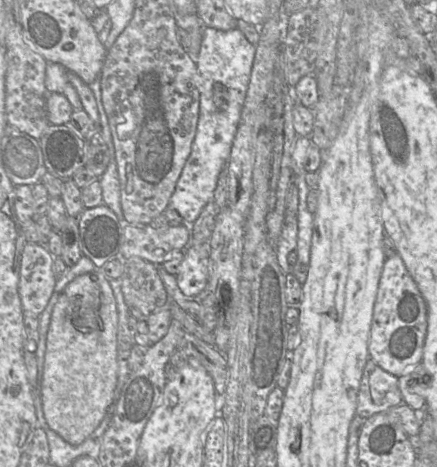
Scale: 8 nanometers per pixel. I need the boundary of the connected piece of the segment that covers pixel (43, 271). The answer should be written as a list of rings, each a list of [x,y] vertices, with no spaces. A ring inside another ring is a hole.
[[[26,244],[23,248],[18,292],[23,313],[39,317],[56,286],[54,257],[45,245]]]

